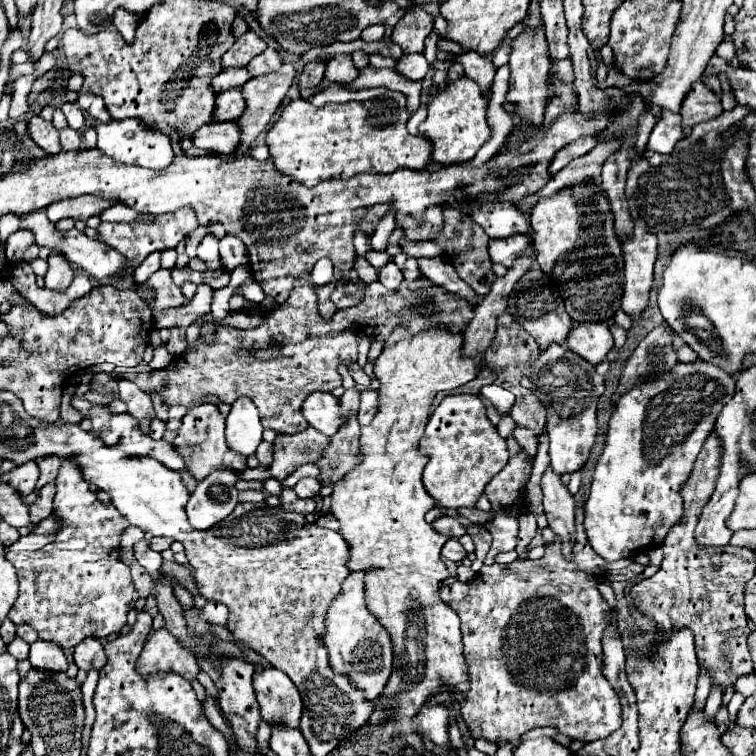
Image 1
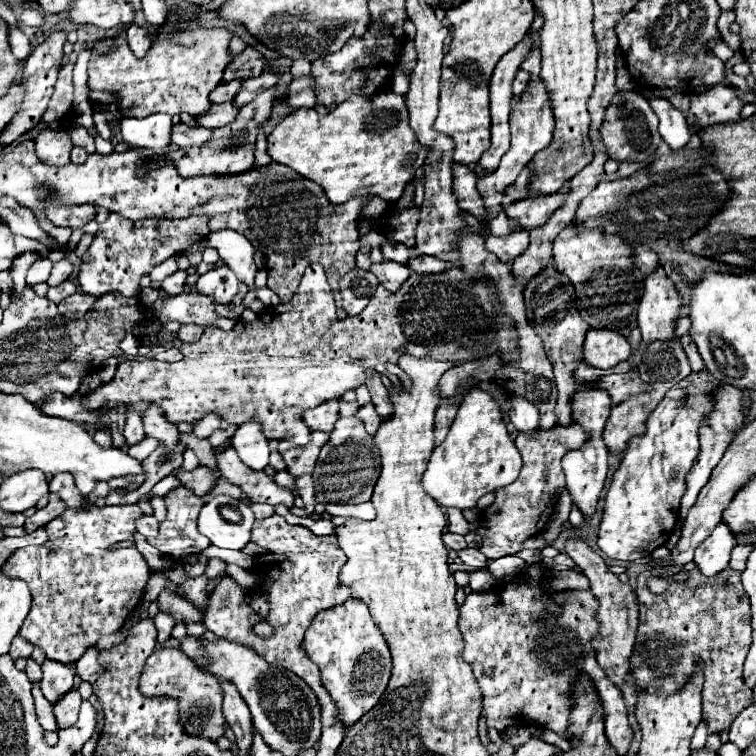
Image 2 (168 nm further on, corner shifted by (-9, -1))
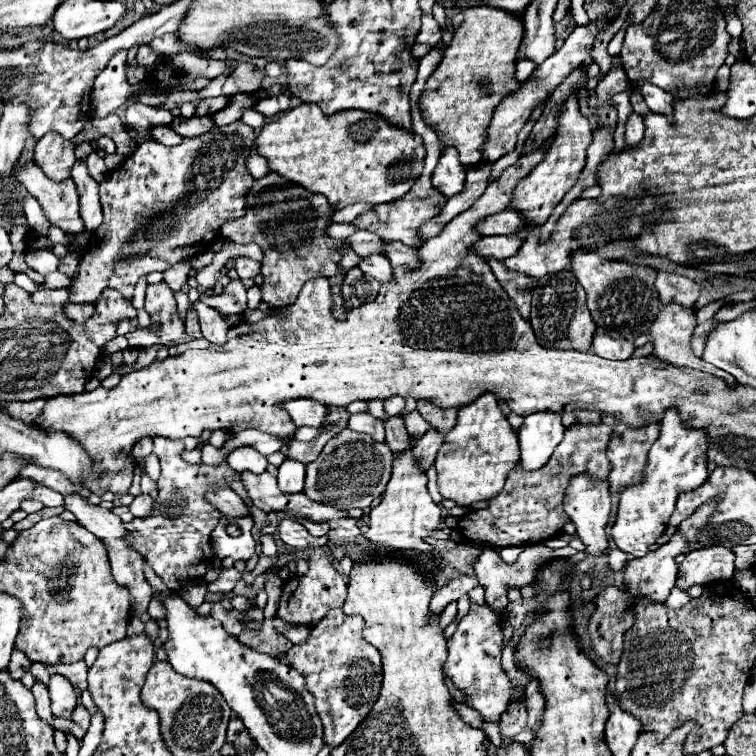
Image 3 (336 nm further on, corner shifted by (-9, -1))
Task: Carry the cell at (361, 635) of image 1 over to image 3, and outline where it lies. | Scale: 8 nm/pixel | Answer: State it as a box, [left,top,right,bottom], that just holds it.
[287,609,381,745]

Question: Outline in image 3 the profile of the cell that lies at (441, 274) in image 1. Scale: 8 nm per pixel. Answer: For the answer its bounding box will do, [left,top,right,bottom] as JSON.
[383,243,417,267]

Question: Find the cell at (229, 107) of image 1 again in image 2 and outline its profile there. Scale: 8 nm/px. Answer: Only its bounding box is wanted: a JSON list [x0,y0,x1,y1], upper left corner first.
[197,101,239,129]

